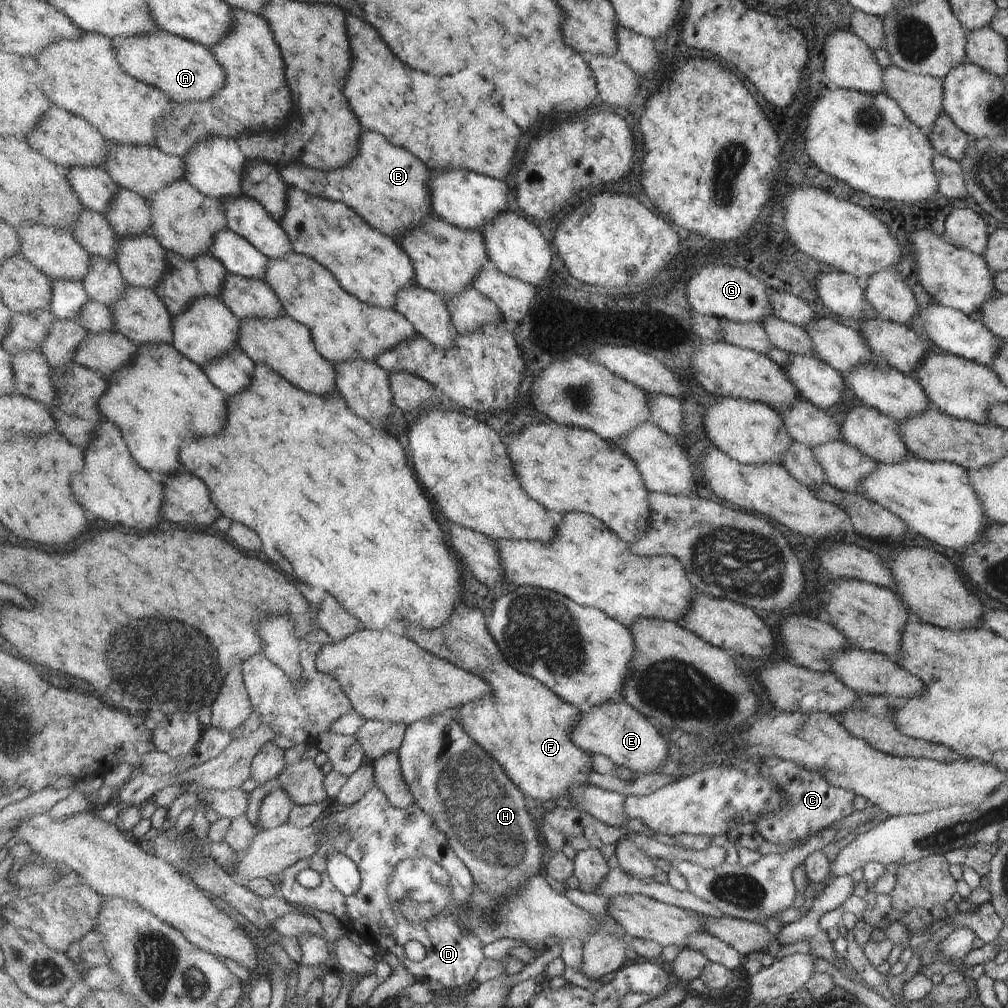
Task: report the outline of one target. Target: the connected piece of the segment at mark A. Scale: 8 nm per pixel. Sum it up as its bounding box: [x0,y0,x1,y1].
[112,29,228,101]

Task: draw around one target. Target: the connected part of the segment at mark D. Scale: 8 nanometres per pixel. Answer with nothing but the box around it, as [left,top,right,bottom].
[278,783,486,989]

